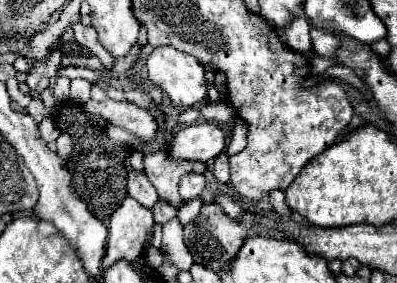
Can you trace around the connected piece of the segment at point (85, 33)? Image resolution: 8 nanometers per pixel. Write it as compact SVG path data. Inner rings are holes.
M74 21L72 25L72 33L74 33L74 39L82 45L82 47L88 47L92 55L96 55L104 67L112 67L114 59L108 51L104 51L104 47L100 47L98 43L98 37L96 37L96 31L90 27L90 25L82 25L82 21Z

